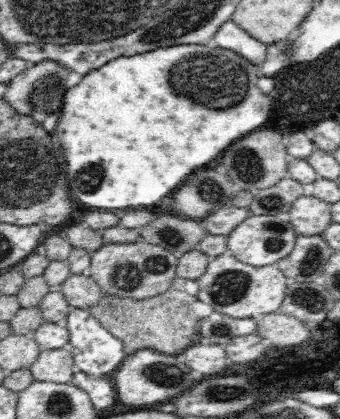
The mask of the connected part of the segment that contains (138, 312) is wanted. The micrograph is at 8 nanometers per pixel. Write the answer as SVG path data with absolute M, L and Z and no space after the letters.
M175 276L169 290L144 301L124 299L104 294L96 304L85 310L113 335L118 336L127 355L138 349L155 350L167 355L176 355L189 345L198 341L199 318L192 309L197 301L197 289L194 282Z

